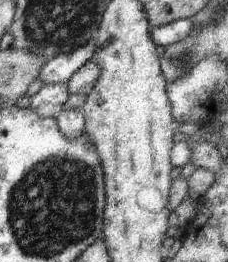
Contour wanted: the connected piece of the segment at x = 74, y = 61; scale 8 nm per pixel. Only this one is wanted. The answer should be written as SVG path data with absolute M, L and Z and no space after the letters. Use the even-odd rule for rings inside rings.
M94 39L86 42L83 46L78 46L65 54L58 54L50 58L42 66L39 76L44 80L44 84L58 82L68 82L69 79L87 61L93 59L96 43Z

